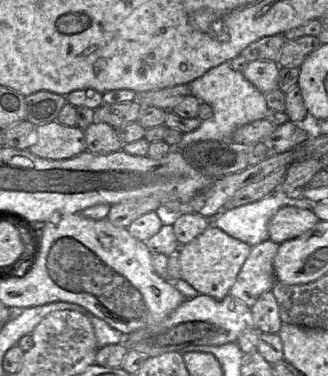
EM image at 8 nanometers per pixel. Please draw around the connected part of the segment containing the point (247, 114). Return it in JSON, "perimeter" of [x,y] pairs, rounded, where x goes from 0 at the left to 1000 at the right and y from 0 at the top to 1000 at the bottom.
{"perimeter":[[[695,165],[646,178],[570,226],[579,231],[582,253],[643,282],[649,306],[640,316],[616,322],[598,346],[561,354],[540,386],[521,388],[552,404],[573,383],[601,375],[707,372],[723,340],[811,311],[817,282],[805,250],[756,215],[738,191],[713,186]]]}

